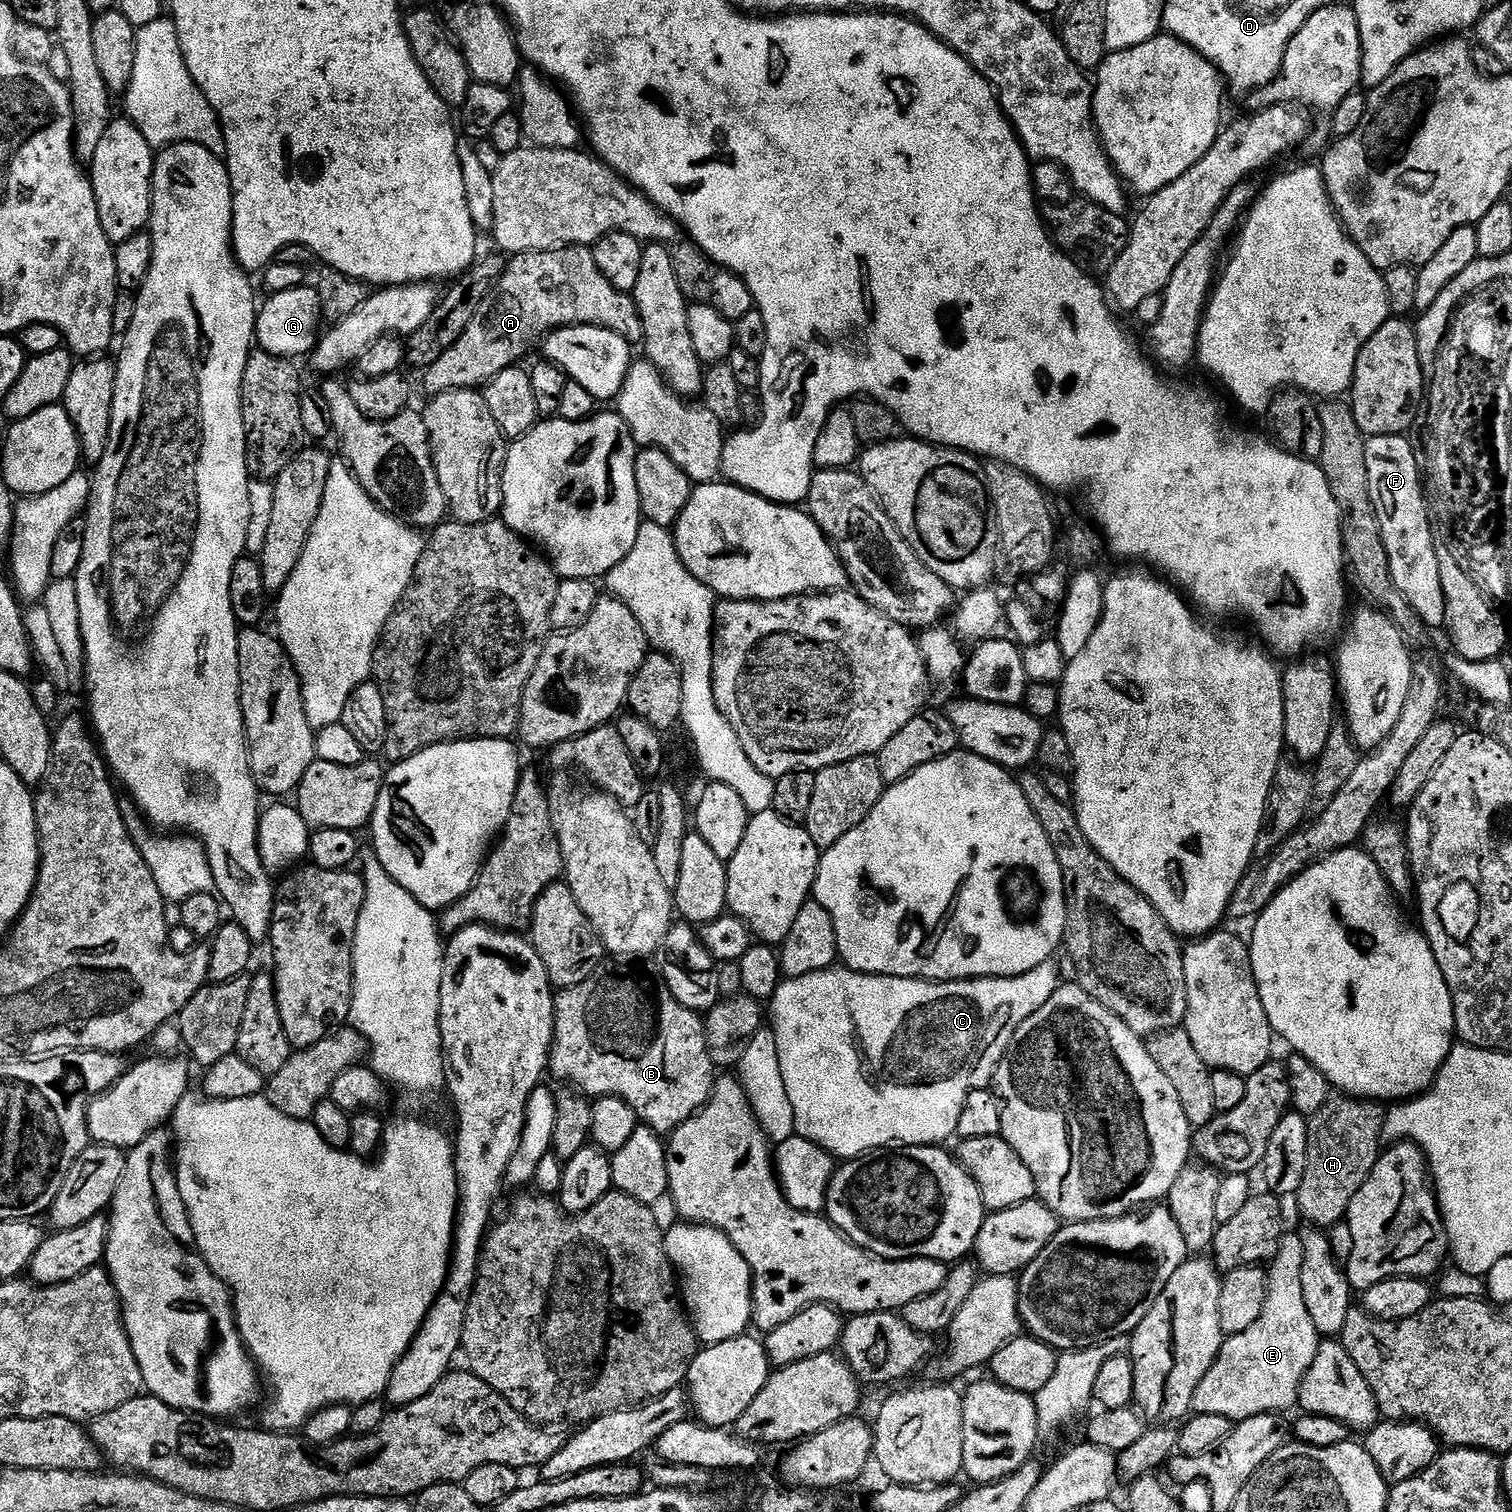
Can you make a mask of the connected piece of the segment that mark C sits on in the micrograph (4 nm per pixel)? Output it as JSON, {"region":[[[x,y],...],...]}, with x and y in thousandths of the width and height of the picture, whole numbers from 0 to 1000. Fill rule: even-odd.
{"region":[[[698,634],[689,636],[689,639],[684,639],[675,646],[660,646],[647,648],[605,648],[604,647],[594,647],[593,646],[579,646],[572,643],[565,643],[558,639],[551,639],[546,642],[541,642],[538,644],[524,646],[517,647],[515,655],[509,662],[509,679],[515,692],[515,704],[517,706],[518,715],[522,725],[523,733],[525,734],[526,751],[533,753],[541,758],[546,759],[552,766],[556,768],[571,766],[577,761],[585,761],[593,758],[596,754],[598,758],[622,758],[624,754],[632,751],[634,739],[636,737],[636,731],[639,730],[639,724],[647,720],[653,720],[657,716],[659,706],[661,700],[669,692],[671,681],[684,671],[698,657],[702,650],[701,643],[698,641]]]}

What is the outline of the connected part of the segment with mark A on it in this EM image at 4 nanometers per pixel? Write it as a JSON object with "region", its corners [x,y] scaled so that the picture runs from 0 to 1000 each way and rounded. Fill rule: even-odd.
{"region":[[[374,163],[363,167],[339,169],[333,184],[328,187],[324,200],[304,225],[282,244],[280,254],[286,263],[309,257],[319,257],[332,245],[343,241],[349,230],[354,227],[355,229],[368,218],[378,217],[379,214],[406,218],[419,229],[426,224],[426,214],[420,198],[401,187],[401,181],[396,179],[391,163]]]}

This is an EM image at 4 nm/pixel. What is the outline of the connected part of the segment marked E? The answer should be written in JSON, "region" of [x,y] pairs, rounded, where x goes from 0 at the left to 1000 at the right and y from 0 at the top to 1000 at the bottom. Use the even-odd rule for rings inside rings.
{"region":[[[849,816],[847,818],[837,841],[839,855],[837,864],[835,864],[835,870],[829,874],[829,877],[827,877],[827,880],[821,880],[821,882],[810,886],[803,903],[800,903],[798,911],[795,911],[795,914],[792,914],[792,919],[790,919],[789,935],[808,935],[813,940],[819,940],[832,935],[847,935],[851,931],[858,931],[861,911],[864,906],[866,906],[866,901],[869,901],[869,896],[872,896],[874,886],[869,880],[869,874],[864,867],[864,860],[861,859],[861,821],[859,817]]]}

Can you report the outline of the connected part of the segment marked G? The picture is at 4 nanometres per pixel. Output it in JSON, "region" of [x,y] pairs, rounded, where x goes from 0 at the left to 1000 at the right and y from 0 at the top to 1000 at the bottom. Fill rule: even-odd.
{"region":[[[202,188],[194,192],[189,192],[181,194],[176,198],[177,200],[173,202],[169,213],[169,228],[170,229],[179,235],[187,236],[188,237],[197,238],[197,236],[203,236],[208,230],[211,225],[214,214],[214,206],[212,205],[212,196],[210,190]]]}

